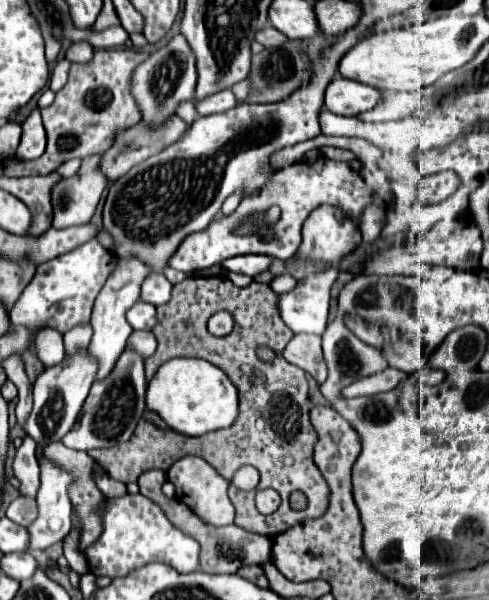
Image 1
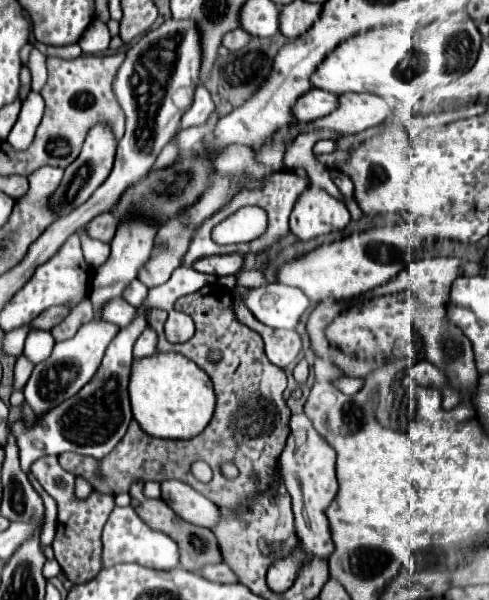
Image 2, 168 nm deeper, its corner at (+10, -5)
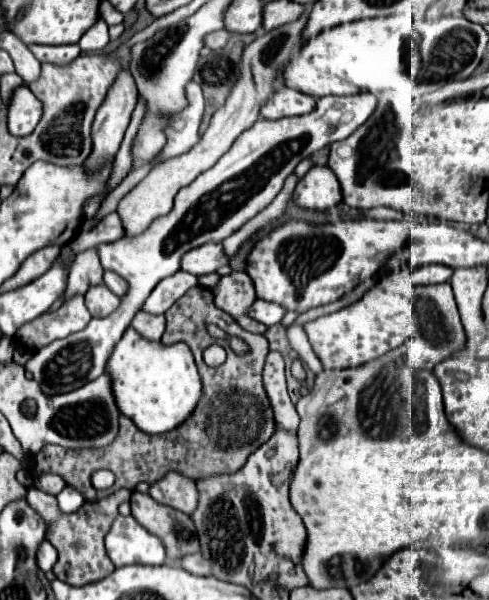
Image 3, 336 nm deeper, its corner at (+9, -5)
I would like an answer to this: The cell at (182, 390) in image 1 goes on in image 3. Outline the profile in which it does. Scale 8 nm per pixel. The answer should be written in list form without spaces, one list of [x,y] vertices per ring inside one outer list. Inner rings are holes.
[[[127,328],[115,346],[107,362],[107,372],[113,380],[113,394],[121,414],[131,418],[145,434],[165,434],[181,426],[193,414],[203,394],[203,382],[187,344],[165,346],[161,342],[149,342],[133,328]]]

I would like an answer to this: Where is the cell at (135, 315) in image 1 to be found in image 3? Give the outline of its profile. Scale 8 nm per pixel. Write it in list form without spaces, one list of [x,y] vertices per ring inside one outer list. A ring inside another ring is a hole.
[[[103,284],[89,288],[85,294],[85,304],[93,316],[113,314],[113,310],[117,310],[117,306],[119,306],[119,300],[121,298],[117,298],[113,292],[109,292],[107,286],[103,286]]]

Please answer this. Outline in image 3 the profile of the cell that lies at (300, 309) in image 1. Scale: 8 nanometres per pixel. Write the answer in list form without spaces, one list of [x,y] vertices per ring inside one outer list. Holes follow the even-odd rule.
[[[257,300],[251,310],[249,310],[249,316],[259,320],[261,324],[265,326],[273,326],[273,324],[279,324],[283,320],[283,316],[287,314],[285,308],[277,306],[275,302],[265,302],[265,300]]]

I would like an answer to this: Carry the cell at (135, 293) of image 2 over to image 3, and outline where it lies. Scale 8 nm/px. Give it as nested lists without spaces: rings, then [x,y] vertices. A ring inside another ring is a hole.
[[[105,272],[103,282],[105,282],[105,286],[107,286],[111,292],[115,292],[117,296],[123,296],[123,294],[129,290],[129,284],[127,284],[121,276],[117,276],[115,272]]]

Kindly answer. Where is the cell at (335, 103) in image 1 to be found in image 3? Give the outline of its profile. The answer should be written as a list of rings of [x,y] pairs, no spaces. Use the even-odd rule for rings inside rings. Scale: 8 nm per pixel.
[[[279,88],[273,98],[261,108],[261,116],[267,120],[277,120],[283,116],[303,116],[317,106],[317,100],[293,88]]]

